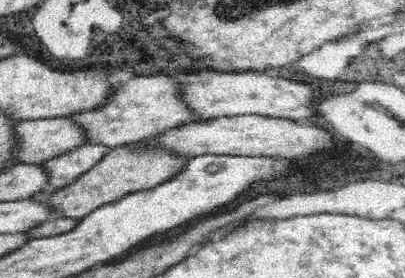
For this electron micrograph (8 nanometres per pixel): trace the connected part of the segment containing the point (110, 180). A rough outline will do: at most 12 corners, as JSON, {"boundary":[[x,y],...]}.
{"boundary":[[111,148],[60,189],[30,198],[80,219],[184,171],[190,155]]}

